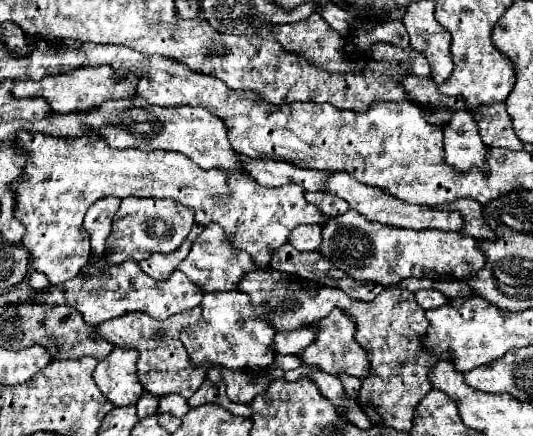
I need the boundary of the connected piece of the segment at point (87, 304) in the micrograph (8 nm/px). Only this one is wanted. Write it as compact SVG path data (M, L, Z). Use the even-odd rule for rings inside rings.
M101 257L97 261L87 263L75 279L63 285L53 285L49 291L37 291L35 297L29 297L27 301L19 301L19 303L39 303L39 305L51 305L51 307L71 305L83 315L85 323L97 327L103 321L109 321L113 317L121 317L133 311L147 313L153 319L163 321L175 313L197 307L201 299L203 299L203 291L199 291L199 287L195 287L181 271L175 271L175 275L167 279L153 279L153 277L147 277L141 271L139 263L135 261L123 261L115 265Z

